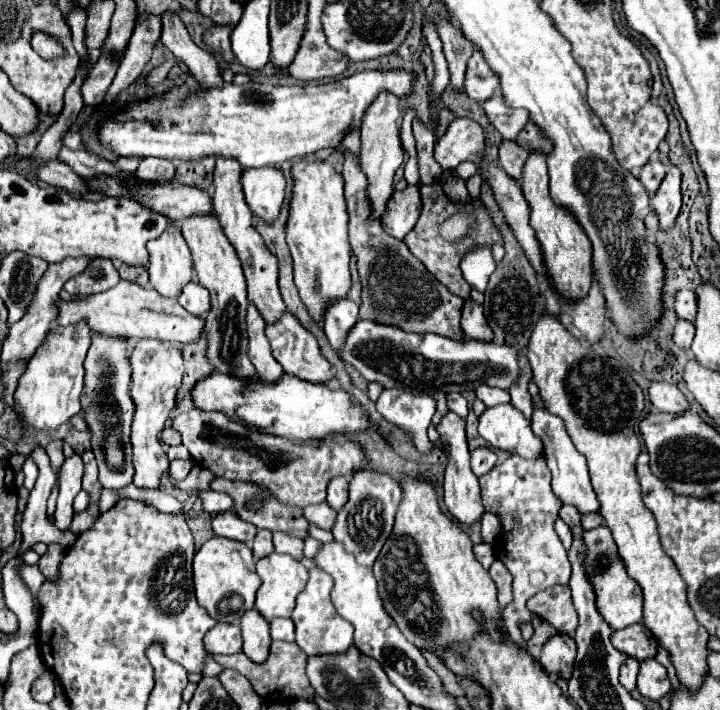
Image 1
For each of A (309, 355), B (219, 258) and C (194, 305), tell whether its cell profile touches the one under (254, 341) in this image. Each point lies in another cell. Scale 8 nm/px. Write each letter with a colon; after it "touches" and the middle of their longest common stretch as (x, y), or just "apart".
A: touches (271, 349)
B: touches (247, 342)
C: apart

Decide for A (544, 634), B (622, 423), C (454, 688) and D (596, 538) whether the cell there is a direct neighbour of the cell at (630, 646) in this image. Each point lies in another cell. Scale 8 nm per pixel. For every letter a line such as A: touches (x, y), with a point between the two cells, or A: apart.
A: apart
B: touches (651, 633)
C: apart
D: touches (627, 626)

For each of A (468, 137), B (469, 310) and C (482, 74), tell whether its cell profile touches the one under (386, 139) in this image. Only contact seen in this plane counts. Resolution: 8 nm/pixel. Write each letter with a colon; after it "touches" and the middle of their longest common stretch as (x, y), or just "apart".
A: apart
B: apart
C: apart

